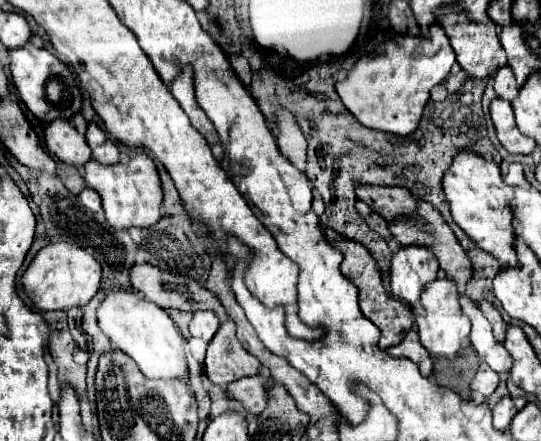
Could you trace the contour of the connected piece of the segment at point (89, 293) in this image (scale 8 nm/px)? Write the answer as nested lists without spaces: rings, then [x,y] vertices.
[[[53,243],[43,247],[21,277],[21,287],[39,311],[57,311],[87,305],[101,289],[101,263],[75,243]]]

